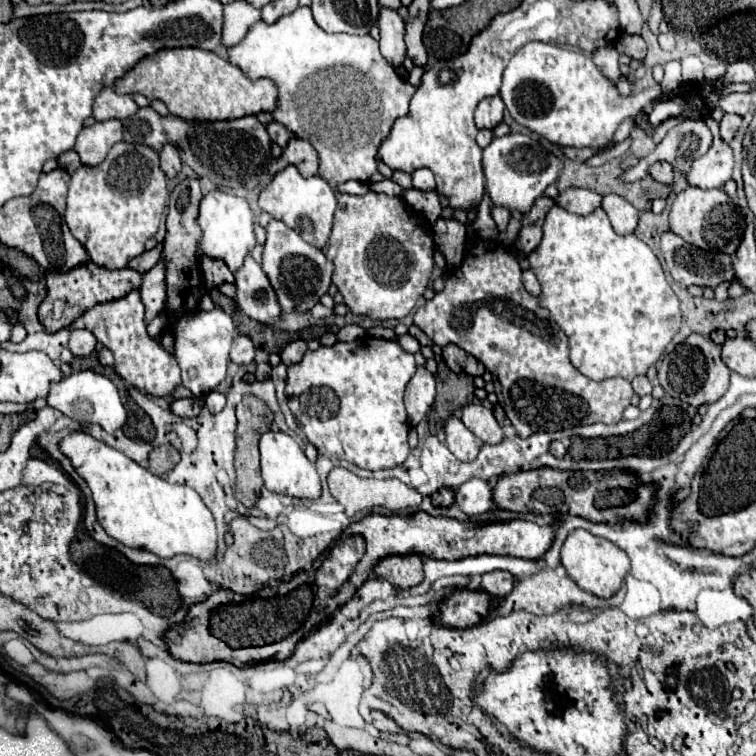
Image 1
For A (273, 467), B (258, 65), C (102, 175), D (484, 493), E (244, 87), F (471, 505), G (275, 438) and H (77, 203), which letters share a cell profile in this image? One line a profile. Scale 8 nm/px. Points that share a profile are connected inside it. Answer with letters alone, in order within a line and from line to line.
A G
B
C H
D F
E

